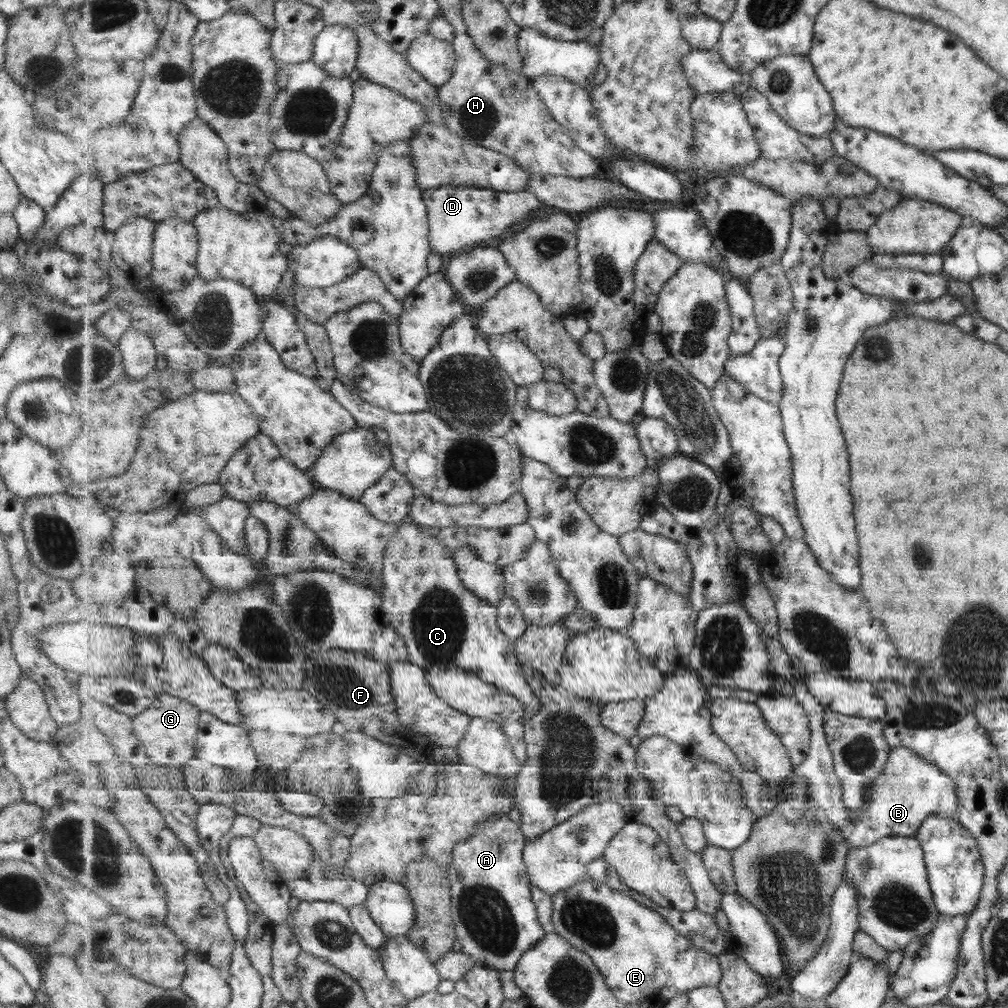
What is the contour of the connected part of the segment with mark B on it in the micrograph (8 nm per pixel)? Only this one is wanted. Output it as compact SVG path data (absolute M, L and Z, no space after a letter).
M905 747L889 750L886 759L884 772L873 780L868 790L869 802L862 813L853 818L854 830L848 837L851 846L863 848L893 836L914 837L924 818L929 815L956 819L956 786L945 773Z

